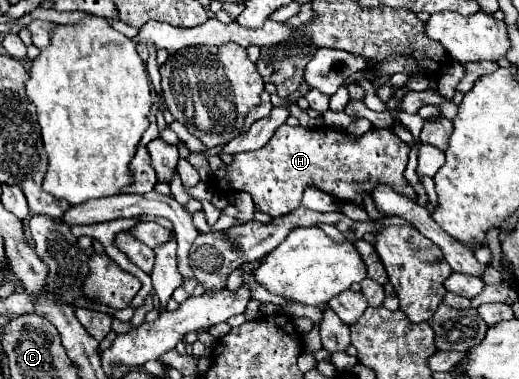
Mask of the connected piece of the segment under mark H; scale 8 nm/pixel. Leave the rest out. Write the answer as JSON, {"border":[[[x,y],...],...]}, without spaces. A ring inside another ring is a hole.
{"border":[[[282,125],[272,139],[258,151],[234,155],[228,175],[224,179],[212,179],[212,187],[226,191],[246,191],[252,195],[256,207],[270,217],[280,217],[294,211],[308,185],[314,185],[338,201],[362,203],[362,191],[372,191],[378,183],[392,185],[398,193],[416,199],[414,189],[404,179],[410,147],[400,141],[390,129],[370,129],[362,137],[352,139],[344,131],[336,129],[304,129]]]}

